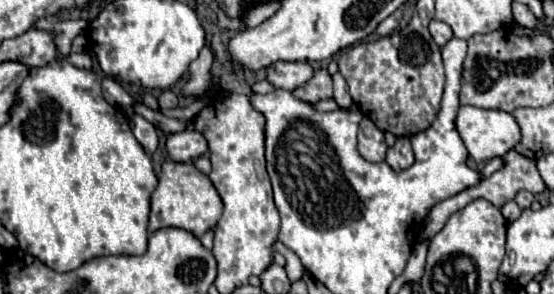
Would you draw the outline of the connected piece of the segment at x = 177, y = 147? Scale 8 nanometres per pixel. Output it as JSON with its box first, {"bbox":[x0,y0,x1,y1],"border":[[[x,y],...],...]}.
{"bbox":[166,130,208,162],"border":[[[182,130],[182,132],[168,136],[166,148],[168,148],[168,154],[172,160],[190,162],[208,152],[208,142],[196,130]]]}

